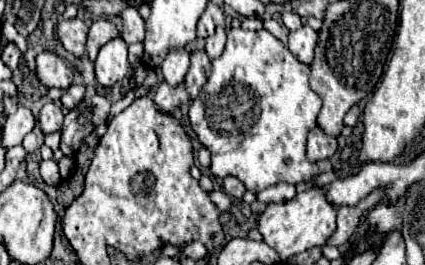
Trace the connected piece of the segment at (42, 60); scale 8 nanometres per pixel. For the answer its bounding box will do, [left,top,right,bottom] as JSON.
[36,52,72,90]

